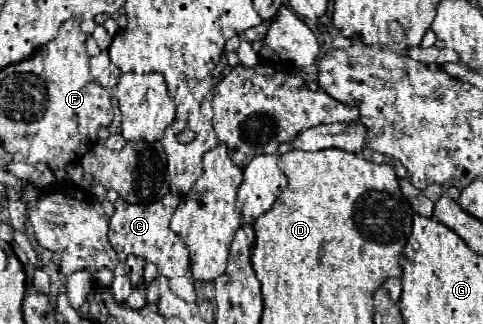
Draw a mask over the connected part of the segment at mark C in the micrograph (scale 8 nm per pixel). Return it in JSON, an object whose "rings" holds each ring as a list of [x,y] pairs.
{"rings":[[[165,195],[163,199],[151,203],[151,205],[131,205],[123,199],[117,199],[115,203],[115,215],[109,219],[109,241],[117,253],[131,253],[137,257],[143,257],[145,261],[155,263],[161,277],[175,277],[175,275],[187,275],[187,247],[175,231],[171,231],[169,223],[171,217],[179,205],[179,195]]]}

